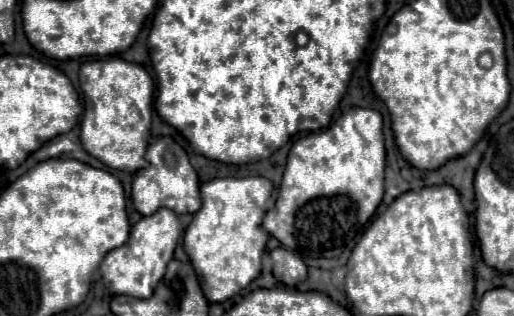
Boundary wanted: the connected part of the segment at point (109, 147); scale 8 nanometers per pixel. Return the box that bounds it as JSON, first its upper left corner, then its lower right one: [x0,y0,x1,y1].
[79,57,153,171]

